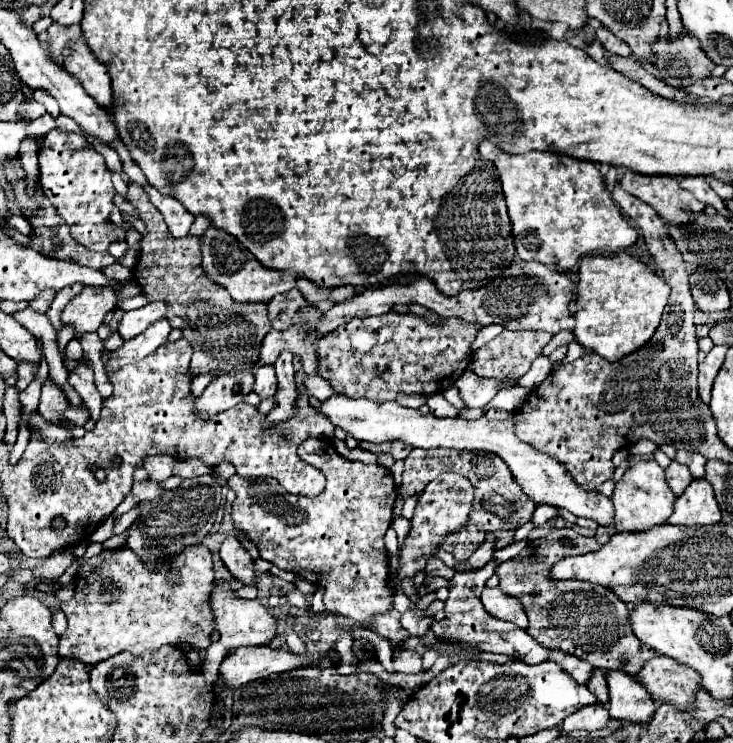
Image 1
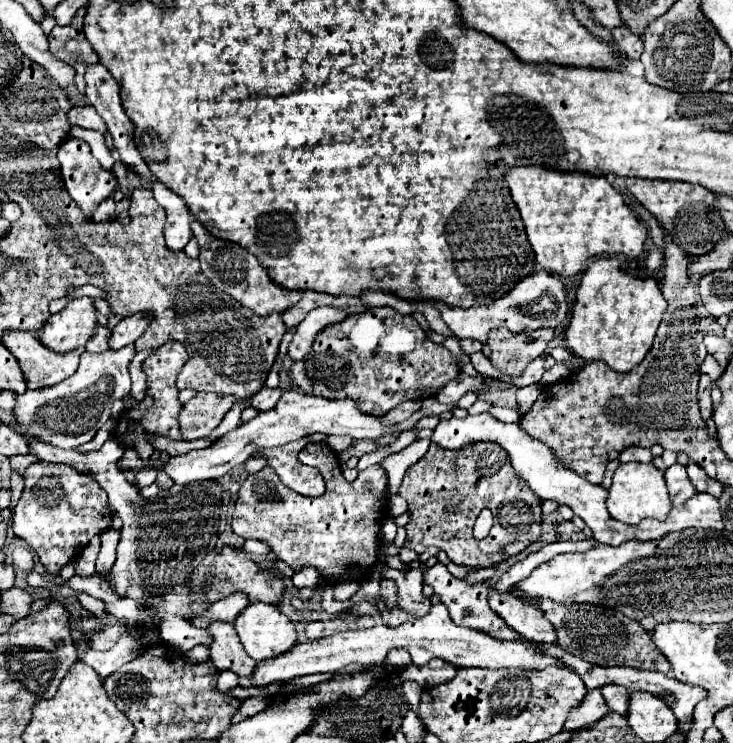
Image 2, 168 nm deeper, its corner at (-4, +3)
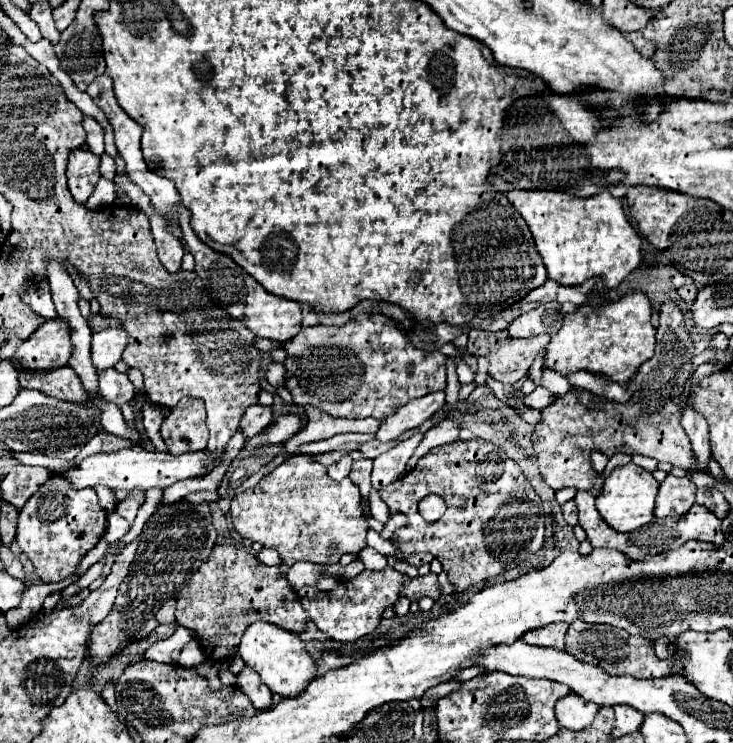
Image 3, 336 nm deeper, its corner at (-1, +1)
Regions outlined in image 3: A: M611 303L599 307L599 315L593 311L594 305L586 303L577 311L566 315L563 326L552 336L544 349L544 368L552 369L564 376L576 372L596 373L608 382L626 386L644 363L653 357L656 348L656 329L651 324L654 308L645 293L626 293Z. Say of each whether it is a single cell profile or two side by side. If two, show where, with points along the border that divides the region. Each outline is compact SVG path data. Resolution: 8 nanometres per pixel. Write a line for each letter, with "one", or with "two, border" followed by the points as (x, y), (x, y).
A: one

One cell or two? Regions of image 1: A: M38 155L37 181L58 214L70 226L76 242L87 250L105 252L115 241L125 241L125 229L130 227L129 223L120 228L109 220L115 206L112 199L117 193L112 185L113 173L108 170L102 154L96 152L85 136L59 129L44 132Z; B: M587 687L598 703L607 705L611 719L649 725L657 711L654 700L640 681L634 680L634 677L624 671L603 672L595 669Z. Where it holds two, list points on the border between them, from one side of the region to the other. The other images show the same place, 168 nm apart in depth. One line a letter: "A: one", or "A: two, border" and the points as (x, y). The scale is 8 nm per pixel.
A: one
B: two, border (606, 672), (607, 688), (607, 704)

